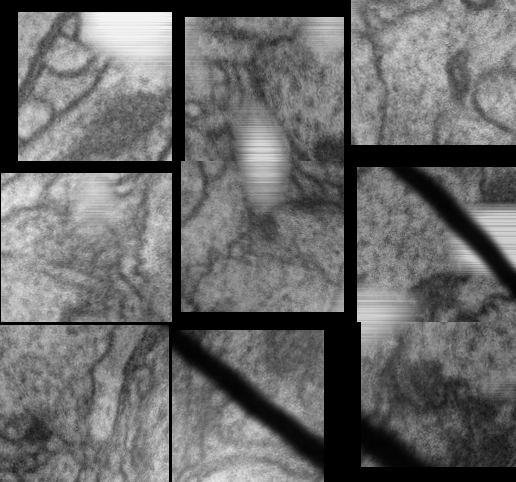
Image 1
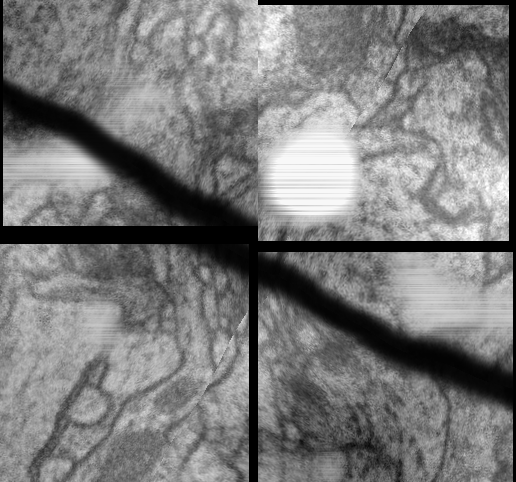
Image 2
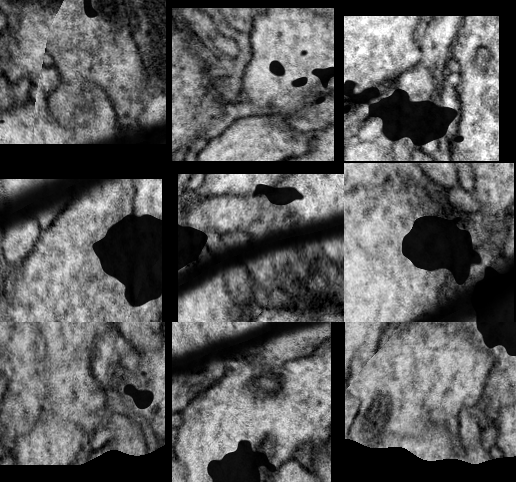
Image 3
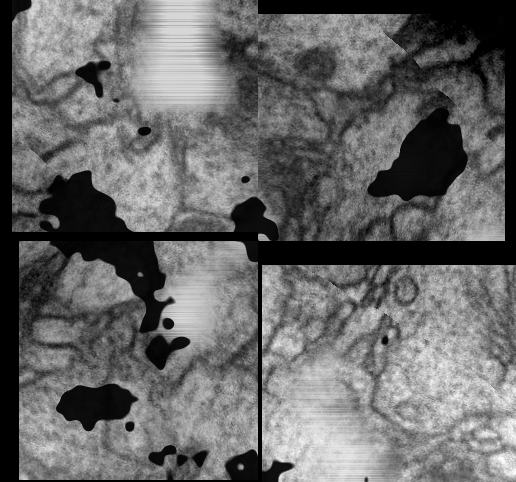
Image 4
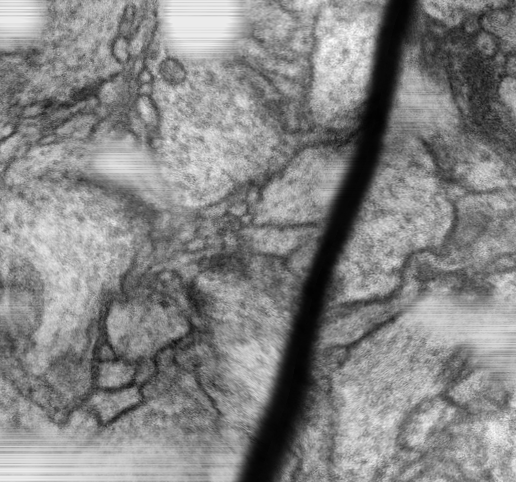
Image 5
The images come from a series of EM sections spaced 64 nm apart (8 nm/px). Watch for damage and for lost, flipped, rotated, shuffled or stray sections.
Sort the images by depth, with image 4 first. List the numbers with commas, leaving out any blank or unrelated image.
4, 5, 3, 1, 2

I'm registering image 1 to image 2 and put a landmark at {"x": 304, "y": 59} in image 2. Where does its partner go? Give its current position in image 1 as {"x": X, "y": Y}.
{"x": 266, "y": 356}

